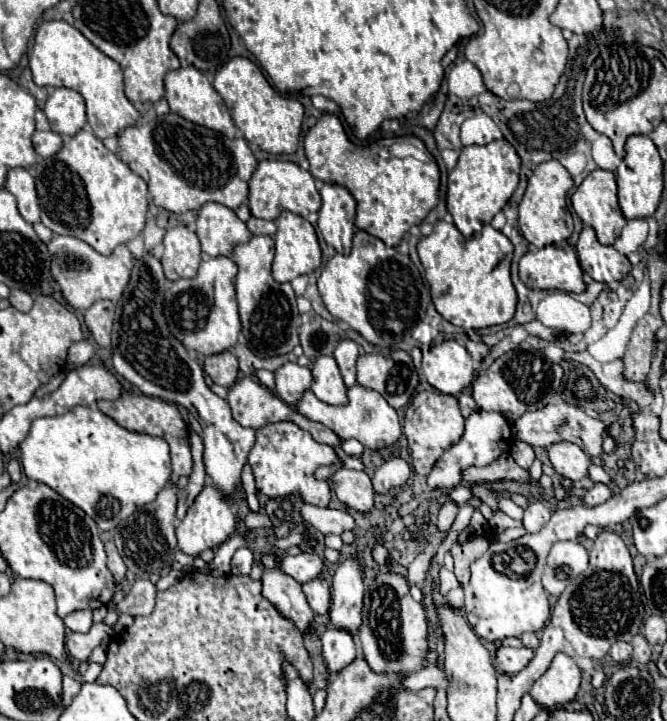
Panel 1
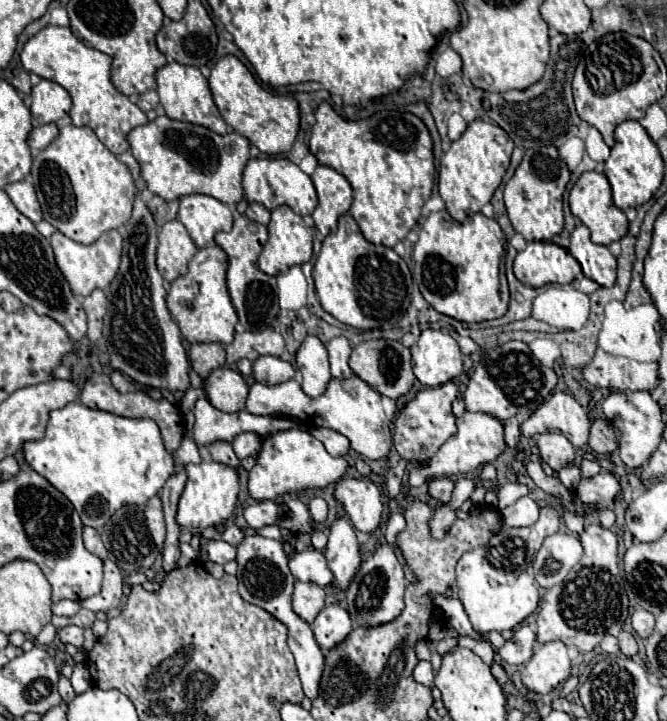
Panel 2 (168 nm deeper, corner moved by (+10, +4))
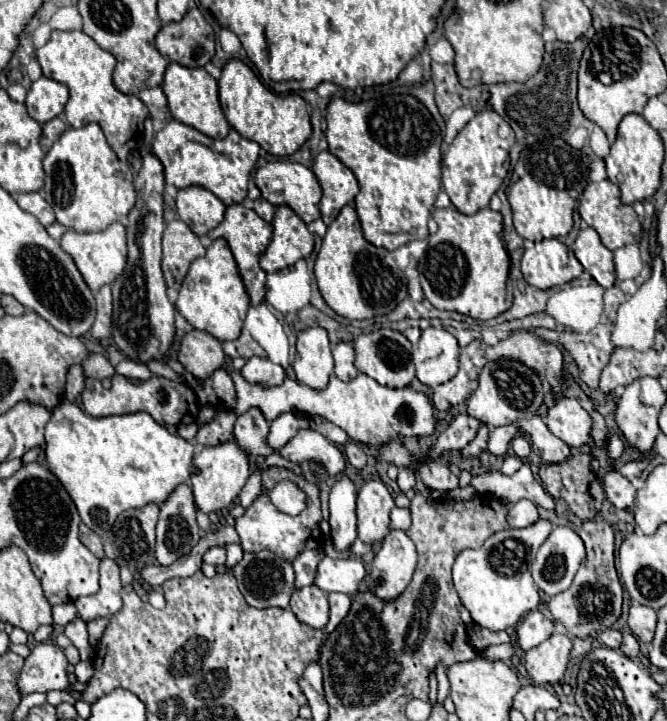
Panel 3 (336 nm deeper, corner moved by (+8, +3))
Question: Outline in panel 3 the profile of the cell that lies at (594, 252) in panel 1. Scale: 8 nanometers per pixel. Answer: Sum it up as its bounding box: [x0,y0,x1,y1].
[573,227,615,289]

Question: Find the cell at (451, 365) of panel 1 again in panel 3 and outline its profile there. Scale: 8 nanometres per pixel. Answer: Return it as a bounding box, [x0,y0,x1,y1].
[413,327,459,387]

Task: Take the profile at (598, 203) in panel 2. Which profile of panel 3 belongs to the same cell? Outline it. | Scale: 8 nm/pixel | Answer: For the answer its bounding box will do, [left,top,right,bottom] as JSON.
[579,179,641,251]

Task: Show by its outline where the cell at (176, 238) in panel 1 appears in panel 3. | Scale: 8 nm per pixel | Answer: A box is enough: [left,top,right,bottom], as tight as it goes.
[161,219,205,289]

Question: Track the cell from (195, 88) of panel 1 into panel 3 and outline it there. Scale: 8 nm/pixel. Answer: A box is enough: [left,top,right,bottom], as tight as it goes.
[161,63,229,139]

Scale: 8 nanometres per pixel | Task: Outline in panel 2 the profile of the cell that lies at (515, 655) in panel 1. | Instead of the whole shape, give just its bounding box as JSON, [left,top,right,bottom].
[499,624,537,666]

